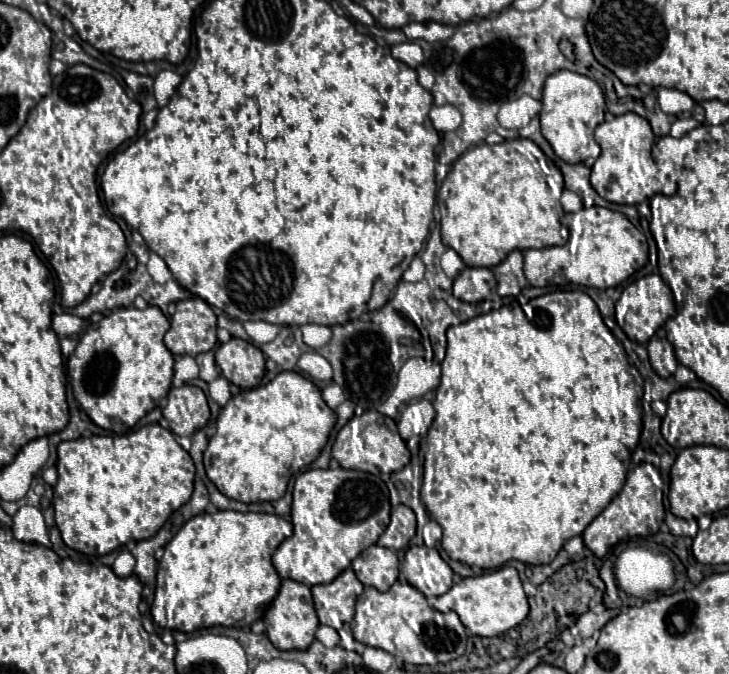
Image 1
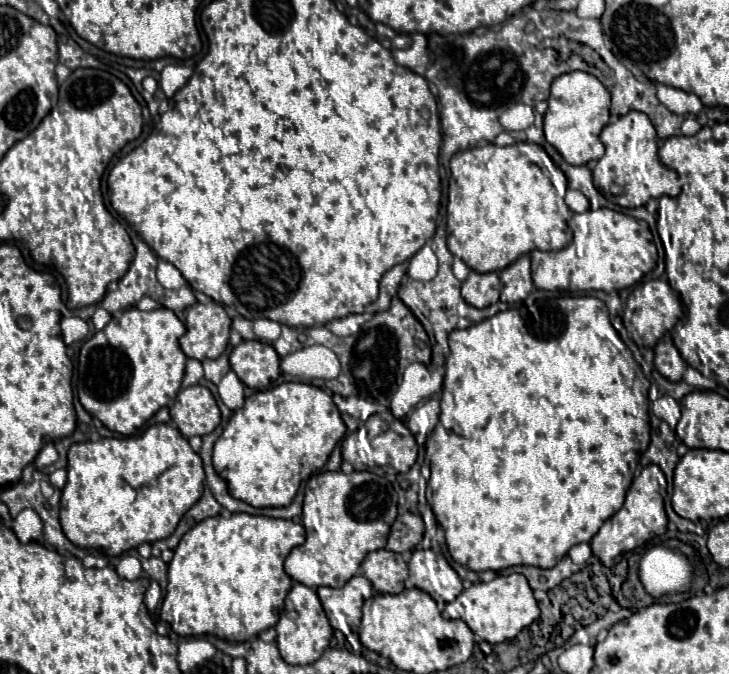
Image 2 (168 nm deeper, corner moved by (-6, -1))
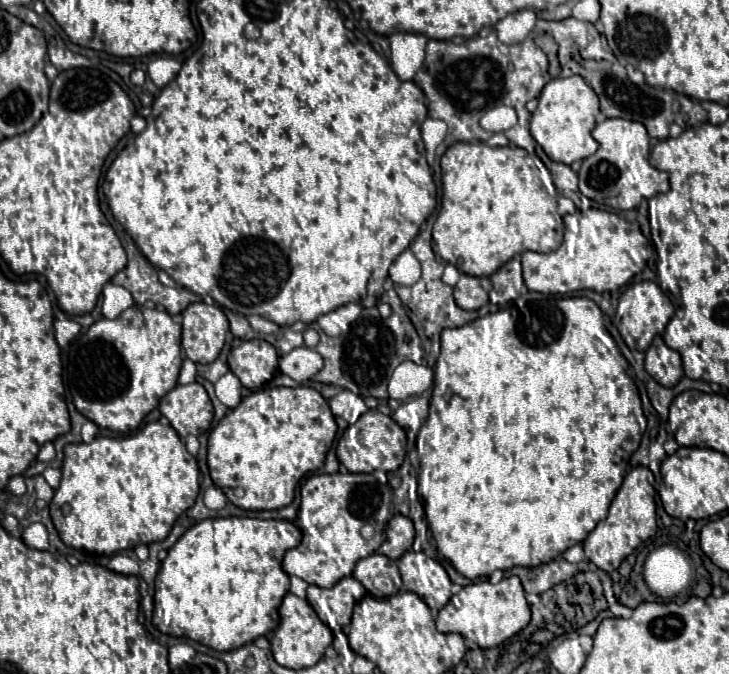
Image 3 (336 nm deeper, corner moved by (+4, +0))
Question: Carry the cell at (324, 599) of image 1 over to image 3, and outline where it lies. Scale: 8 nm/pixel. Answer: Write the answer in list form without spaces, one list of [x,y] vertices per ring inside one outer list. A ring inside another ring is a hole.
[[[348,575],[340,579],[332,589],[310,585],[306,598],[311,607],[314,607],[320,620],[333,632],[338,632],[342,630],[342,625],[350,623],[354,603],[360,601],[364,595],[366,589],[362,587],[362,583],[358,583],[354,577]]]

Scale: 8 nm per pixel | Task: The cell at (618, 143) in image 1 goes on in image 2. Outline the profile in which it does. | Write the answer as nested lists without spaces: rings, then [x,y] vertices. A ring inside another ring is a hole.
[[[628,112],[626,116],[620,116],[616,124],[608,124],[602,130],[600,140],[606,146],[606,154],[598,160],[592,178],[598,192],[604,194],[610,202],[622,208],[638,208],[644,206],[650,198],[680,194],[678,174],[660,162],[658,136],[644,112]]]

